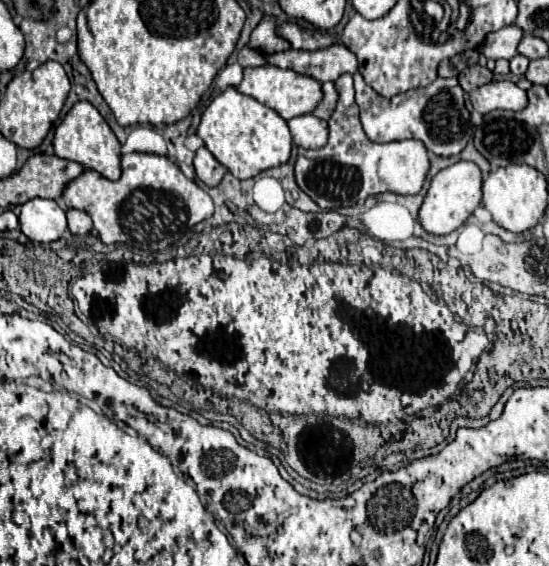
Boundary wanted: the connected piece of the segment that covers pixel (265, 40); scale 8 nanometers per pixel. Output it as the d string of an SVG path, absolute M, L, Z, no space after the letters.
M262 16L260 24L252 30L252 36L250 36L250 42L248 46L264 56L270 56L270 54L276 54L276 52L284 52L284 50L290 50L290 42L284 40L282 36L278 36L278 24L274 22L272 16Z

